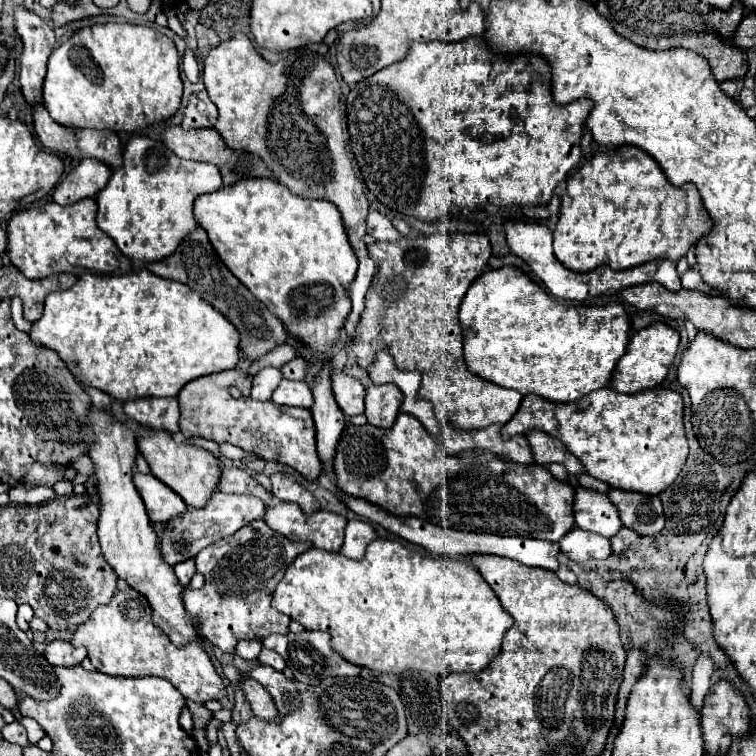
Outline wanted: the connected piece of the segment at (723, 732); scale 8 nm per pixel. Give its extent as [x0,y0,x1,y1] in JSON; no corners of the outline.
[702,679,750,755]

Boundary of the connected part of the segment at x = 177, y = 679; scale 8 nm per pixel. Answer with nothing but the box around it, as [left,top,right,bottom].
[70,589,226,703]

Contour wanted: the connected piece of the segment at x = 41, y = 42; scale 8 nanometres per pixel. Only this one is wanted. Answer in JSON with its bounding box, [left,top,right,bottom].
[14,5,56,103]

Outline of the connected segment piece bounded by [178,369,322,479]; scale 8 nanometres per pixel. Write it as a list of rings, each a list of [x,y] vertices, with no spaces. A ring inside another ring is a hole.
[[[240,369],[212,373],[186,383],[178,393],[180,431],[184,437],[204,437],[214,439],[216,443],[238,445],[240,449],[252,451],[266,461],[280,461],[290,465],[306,479],[316,479],[322,471],[322,465],[316,453],[310,409],[274,405],[272,401],[254,401],[250,397],[250,389],[252,375]]]

